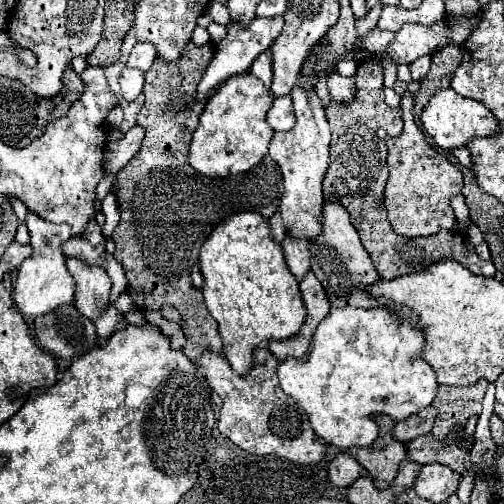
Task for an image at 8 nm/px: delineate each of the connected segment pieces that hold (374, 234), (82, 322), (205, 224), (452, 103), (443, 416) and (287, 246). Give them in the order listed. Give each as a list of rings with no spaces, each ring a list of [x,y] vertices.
[[[377,56],[361,60],[357,64],[353,80],[357,90],[355,98],[343,104],[331,100],[325,108],[327,120],[331,124],[331,162],[323,178],[323,194],[325,198],[339,202],[351,214],[351,224],[357,228],[359,238],[369,252],[379,276],[391,280],[403,274],[421,272],[443,258],[457,260],[473,274],[493,276],[495,266],[491,262],[481,260],[473,244],[469,252],[465,246],[465,238],[457,232],[439,232],[427,238],[407,238],[393,232],[387,220],[387,210],[381,204],[387,182],[387,144],[385,138],[377,136],[377,130],[383,128],[387,132],[387,138],[399,136],[403,130],[403,120],[399,112],[387,108],[387,104],[383,102],[383,66]]]
[[[61,306],[45,318],[35,320],[39,346],[61,360],[73,360],[97,346],[93,320],[83,316],[75,306]]]
[[[191,42],[177,62],[161,64],[155,60],[145,72],[145,104],[137,116],[145,138],[129,166],[113,182],[121,220],[111,238],[117,244],[115,258],[123,264],[129,280],[127,294],[141,312],[161,310],[169,304],[181,314],[181,330],[187,338],[183,354],[191,360],[197,360],[205,348],[223,350],[217,322],[205,308],[201,290],[191,286],[191,266],[197,262],[201,244],[229,214],[251,210],[271,218],[283,194],[283,176],[271,156],[265,156],[249,172],[229,178],[207,178],[189,170],[187,142],[203,112],[203,102],[197,102],[193,94],[213,54],[211,44],[195,46]]]
[[[445,88],[429,100],[427,108],[421,114],[421,122],[423,122],[425,130],[431,134],[431,138],[435,140],[435,144],[449,152],[455,148],[465,148],[475,138],[495,136],[501,130],[499,120],[491,114],[491,110],[487,106],[483,106],[477,100],[459,96],[453,88]]]
[[[479,378],[477,384],[469,388],[453,388],[453,386],[439,386],[437,396],[431,406],[437,408],[437,420],[431,430],[431,434],[445,442],[449,436],[457,434],[461,428],[465,428],[467,420],[471,416],[481,414],[481,400],[487,390],[487,380]]]
[[[289,234],[281,242],[287,266],[295,274],[297,280],[301,280],[303,274],[309,270],[309,248],[307,248],[307,242],[309,242],[307,238],[291,238]]]

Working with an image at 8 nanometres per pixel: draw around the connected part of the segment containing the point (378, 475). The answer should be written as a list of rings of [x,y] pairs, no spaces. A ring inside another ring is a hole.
[[[377,414],[377,426],[379,436],[377,440],[367,448],[357,448],[355,460],[369,472],[377,488],[387,488],[393,478],[397,476],[397,466],[401,460],[405,460],[405,444],[393,438],[393,418],[385,414]]]

